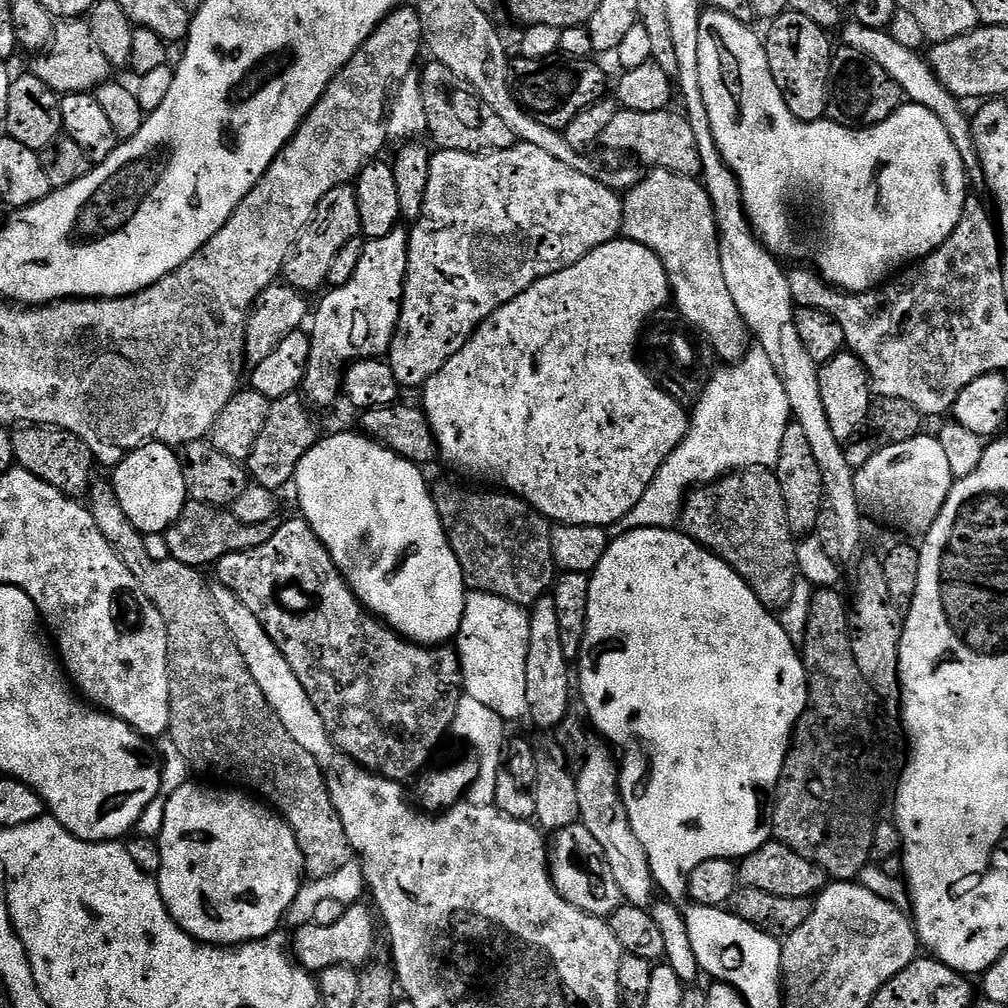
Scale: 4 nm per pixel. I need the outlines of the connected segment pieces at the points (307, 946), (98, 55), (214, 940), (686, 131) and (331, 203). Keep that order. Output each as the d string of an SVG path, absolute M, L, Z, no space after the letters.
M363 903L345 907L342 918L334 922L334 926L318 926L310 923L295 929L290 940L290 948L297 965L306 969L309 974L319 974L322 970L339 964L367 965L373 959L372 951L376 948L378 920L371 907L368 907L369 909L364 907Z
M68 18L57 23L52 43L43 54L37 55L33 60L36 61L30 68L31 75L42 78L42 82L46 82L46 86L50 86L50 90L57 94L95 93L100 85L109 83L111 76L108 75L113 75L114 72L111 62L106 58L106 54L102 54L94 38L92 27L84 18Z
M184 784L174 789L164 804L164 821L158 833L162 850L158 883L168 913L185 934L213 946L249 944L277 931L305 875L302 850L284 817L267 803L251 800L243 796L248 795L243 791L232 791L236 792L223 792L204 784Z
M616 111L610 126L606 126L604 131L603 147L608 147L612 152L629 152L642 163L648 164L649 169L665 168L668 172L678 172L681 176L695 177L700 171L700 159L698 142L694 142L694 130L690 128L687 115L672 111Z
M345 186L330 190L330 194L326 194L326 198L322 198L322 202L316 207L315 220L300 235L300 241L292 249L288 263L284 266L283 279L293 284L299 292L319 293L328 283L334 257L342 251L342 246L346 246L346 242L355 240L360 235L360 215L355 187Z

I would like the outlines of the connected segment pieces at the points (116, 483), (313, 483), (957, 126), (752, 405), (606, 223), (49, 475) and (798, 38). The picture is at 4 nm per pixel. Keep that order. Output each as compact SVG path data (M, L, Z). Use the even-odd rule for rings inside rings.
M155 442L142 444L127 453L124 459L115 465L113 472L116 473L110 476L110 483L116 489L118 502L126 514L126 518L142 534L163 534L167 532L169 526L180 517L185 504L189 501L186 482L182 478L180 457L169 445Z
M340 432L337 436L328 436L317 439L316 444L297 464L294 479L296 496L300 499L299 515L308 521L314 534L326 546L330 558L336 564L336 569L344 576L344 580L352 587L352 592L358 597L361 604L379 618L389 628L393 628L399 636L412 641L413 644L421 646L444 646L455 641L456 635L460 633L462 626L462 614L464 613L464 602L466 589L464 586L464 575L462 566L458 566L458 558L454 558L454 550L450 550L450 542L444 533L442 522L438 518L438 510L432 501L429 481L424 481L424 476L417 465L404 460L398 454L394 454L388 447L377 444L375 440L369 440L363 434L355 436L352 432Z
M848 22L843 25L843 32L843 47L858 50L862 54L866 54L866 58L874 58L874 62L878 62L878 66L882 66L882 70L886 70L886 74L890 74L890 78L894 78L894 82L898 82L898 86L911 103L926 106L926 110L938 114L938 120L942 122L942 126L946 126L954 146L958 146L958 154L962 154L964 170L968 173L969 181L983 181L984 174L974 146L972 121L969 113L964 113L965 105L957 100L954 94L950 94L950 90L946 90L946 86L942 86L942 82L938 82L938 78L931 66L928 65L927 59L920 52L906 50L906 46L894 42L894 38L887 30L874 30L870 26Z
M749 347L742 359L715 372L695 401L696 409L691 409L687 434L666 462L662 462L658 474L654 474L654 482L650 482L646 494L638 498L638 506L611 525L613 537L643 528L675 529L682 520L684 497L693 488L712 484L734 472L755 469L756 460L774 462L778 458L782 434L786 434L792 411L790 398L786 398L786 386L782 386L782 378L778 378L778 370L774 370L774 362L770 362L766 350Z
M519 142L510 148L483 154L440 150L433 155L430 162L430 186L426 186L424 209L410 228L408 279L404 281L404 296L400 299L400 317L396 323L396 333L392 335L392 345L388 347L386 353L387 364L392 368L394 378L397 379L401 389L419 389L431 376L438 374L438 370L442 370L442 366L446 366L446 362L450 362L450 358L454 358L454 354L458 354L458 350L462 350L462 346L466 346L466 342L476 331L478 325L486 318L490 318L494 314L494 310L506 306L514 298L518 298L518 294L522 294L530 286L534 286L534 282L538 282L558 270L566 270L566 266L574 266L582 258L586 258L586 254L590 254L590 250L615 240L621 235L624 227L624 206L621 197L607 183L599 184L598 181L596 176L587 176L578 170L570 170L570 166L566 166L566 162L558 162L558 158L553 158L551 154L538 150L538 146Z
M20 426L12 432L16 464L25 468L30 474L42 478L54 490L73 498L84 498L92 487L94 473L92 451L74 434L61 428L45 428L43 426Z
M791 10L771 21L769 28L772 29L764 40L766 58L770 62L770 74L774 74L778 90L782 90L782 98L786 106L790 106L790 114L794 114L796 120L825 119L830 91L828 79L834 55L834 44L828 41L829 33L810 22L810 18Z

